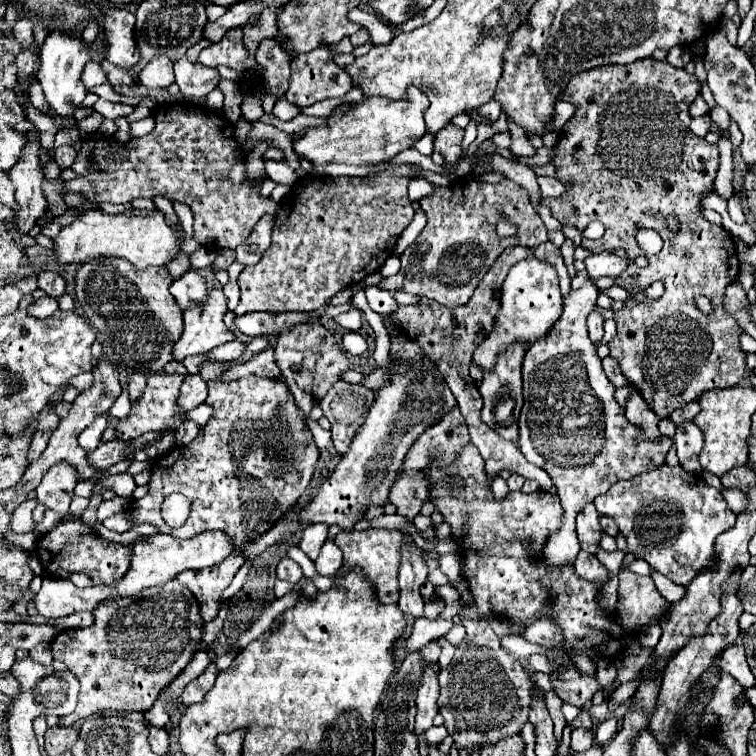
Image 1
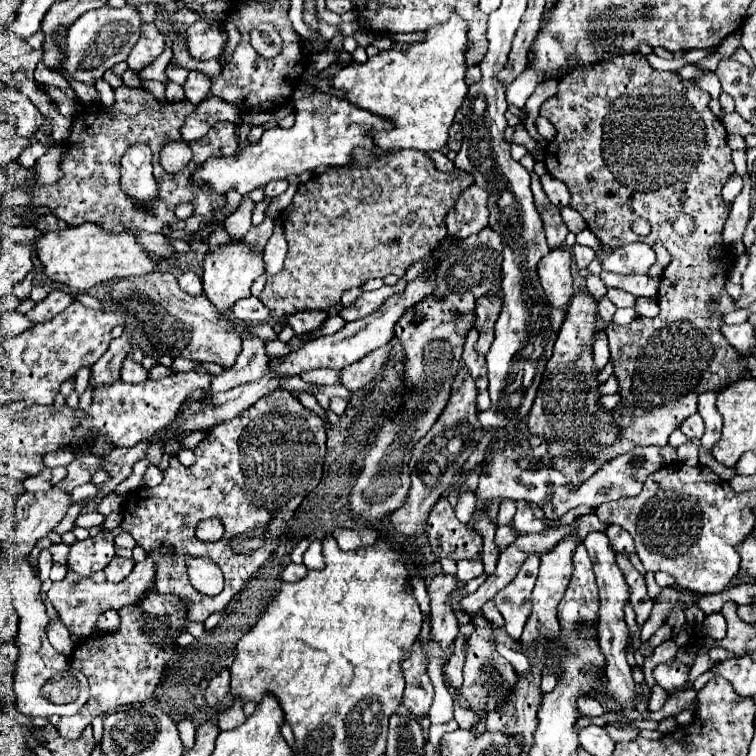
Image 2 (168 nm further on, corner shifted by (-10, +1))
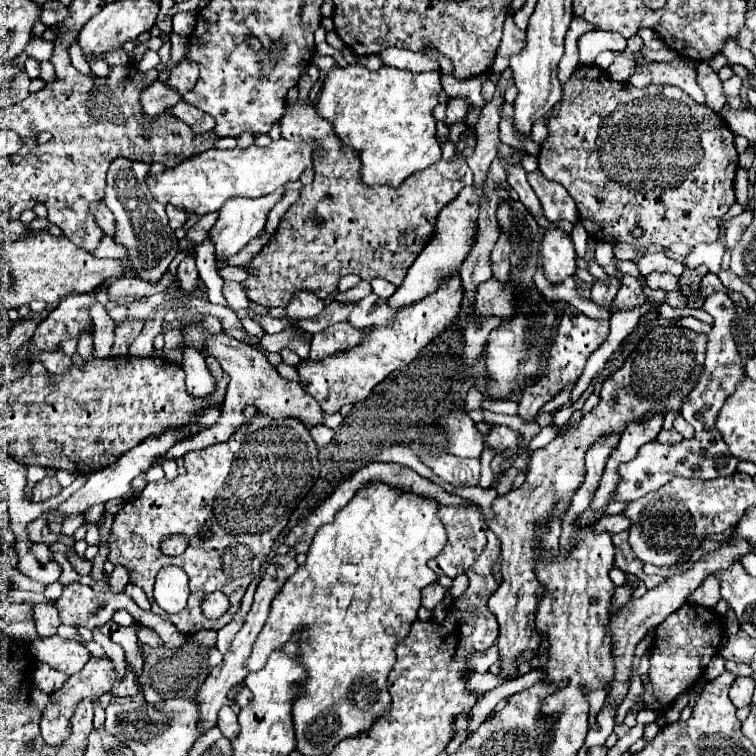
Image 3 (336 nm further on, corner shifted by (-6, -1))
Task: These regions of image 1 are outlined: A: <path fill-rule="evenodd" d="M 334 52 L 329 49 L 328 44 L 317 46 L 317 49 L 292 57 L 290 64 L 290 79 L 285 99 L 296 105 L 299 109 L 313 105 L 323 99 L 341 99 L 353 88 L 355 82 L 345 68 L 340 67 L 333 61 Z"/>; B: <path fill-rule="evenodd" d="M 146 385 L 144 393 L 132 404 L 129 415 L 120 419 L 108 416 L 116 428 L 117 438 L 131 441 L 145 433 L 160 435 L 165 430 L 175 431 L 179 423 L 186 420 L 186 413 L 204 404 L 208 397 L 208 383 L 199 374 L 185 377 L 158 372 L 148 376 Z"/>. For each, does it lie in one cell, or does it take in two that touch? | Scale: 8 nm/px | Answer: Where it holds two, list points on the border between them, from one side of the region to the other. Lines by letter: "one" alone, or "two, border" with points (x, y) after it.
A: one
B: two, border (186, 377), (182, 381), (177, 394), (177, 405), (185, 413)

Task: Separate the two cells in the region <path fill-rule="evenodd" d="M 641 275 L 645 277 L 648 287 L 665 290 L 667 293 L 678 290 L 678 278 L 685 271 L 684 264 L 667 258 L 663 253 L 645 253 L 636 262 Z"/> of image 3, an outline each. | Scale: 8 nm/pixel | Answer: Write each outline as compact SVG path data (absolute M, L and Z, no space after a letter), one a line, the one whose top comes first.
M645 253L637 260L636 265L643 277L646 277L652 272L670 272L671 274L680 277L683 275L683 271L685 271L683 263L676 262L673 259L671 260L669 257L667 258L664 253Z
M652 272L645 277L648 287L655 289L665 290L667 293L678 290L677 276L671 274L670 272Z

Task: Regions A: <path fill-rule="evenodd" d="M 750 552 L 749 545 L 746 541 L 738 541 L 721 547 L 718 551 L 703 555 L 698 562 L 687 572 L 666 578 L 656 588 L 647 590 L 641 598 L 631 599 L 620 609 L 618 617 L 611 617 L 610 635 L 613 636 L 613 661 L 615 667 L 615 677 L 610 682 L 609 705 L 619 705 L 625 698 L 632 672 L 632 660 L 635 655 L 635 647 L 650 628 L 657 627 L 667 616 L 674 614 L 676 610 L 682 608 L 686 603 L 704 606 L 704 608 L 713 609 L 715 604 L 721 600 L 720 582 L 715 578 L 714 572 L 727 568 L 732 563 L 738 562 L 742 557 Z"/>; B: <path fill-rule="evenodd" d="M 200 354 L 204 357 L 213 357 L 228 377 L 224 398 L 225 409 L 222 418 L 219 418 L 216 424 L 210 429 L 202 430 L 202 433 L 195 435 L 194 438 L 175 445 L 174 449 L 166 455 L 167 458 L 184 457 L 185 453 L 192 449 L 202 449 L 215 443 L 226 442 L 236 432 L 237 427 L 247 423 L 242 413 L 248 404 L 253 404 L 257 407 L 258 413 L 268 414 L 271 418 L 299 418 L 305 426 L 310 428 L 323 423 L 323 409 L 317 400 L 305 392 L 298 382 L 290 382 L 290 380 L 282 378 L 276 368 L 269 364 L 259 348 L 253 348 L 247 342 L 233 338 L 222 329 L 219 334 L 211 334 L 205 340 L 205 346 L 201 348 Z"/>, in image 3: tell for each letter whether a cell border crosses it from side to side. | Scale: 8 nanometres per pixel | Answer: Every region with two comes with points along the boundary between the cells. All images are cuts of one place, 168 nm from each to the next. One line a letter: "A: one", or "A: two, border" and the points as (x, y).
A: two, border (713, 575), (709, 575), (688, 595), (687, 602)
B: one

